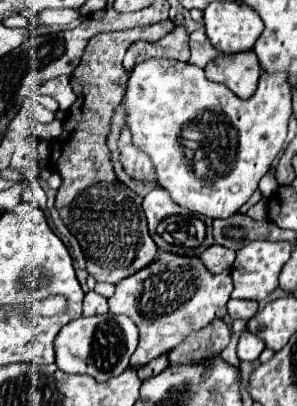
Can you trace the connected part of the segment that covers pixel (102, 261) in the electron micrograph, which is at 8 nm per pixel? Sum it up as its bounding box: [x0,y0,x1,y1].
[51,20,175,284]

